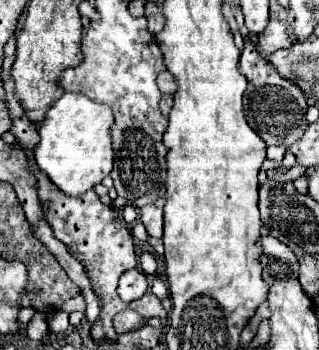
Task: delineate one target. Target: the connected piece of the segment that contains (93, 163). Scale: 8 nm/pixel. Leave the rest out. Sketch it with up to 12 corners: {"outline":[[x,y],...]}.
{"outline":[[64,94],[38,128],[38,168],[68,196],[110,174],[112,112]]}

